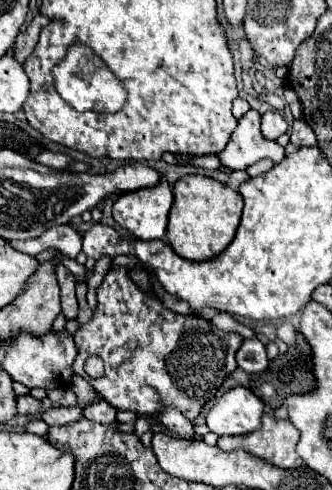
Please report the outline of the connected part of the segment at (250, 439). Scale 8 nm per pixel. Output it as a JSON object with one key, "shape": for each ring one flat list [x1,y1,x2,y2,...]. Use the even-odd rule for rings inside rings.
{"shape":[[273,414,263,416,263,424,259,430,243,436,223,436,217,446,225,452,245,450,265,462,271,462,277,468,293,470,305,468,305,462,295,452,299,442,299,432,289,420,277,420]]}

